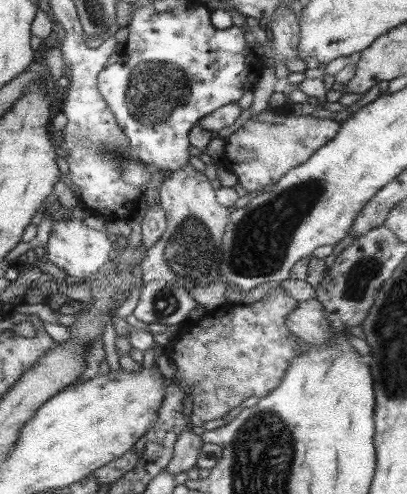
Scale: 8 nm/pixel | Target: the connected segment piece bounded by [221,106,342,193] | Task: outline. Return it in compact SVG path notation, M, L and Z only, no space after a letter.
M269 106L260 114L250 116L240 129L224 138L225 153L221 165L236 174L248 193L263 192L276 184L286 172L305 164L321 146L336 136L341 126L342 123L328 117L296 116L292 112L276 114Z

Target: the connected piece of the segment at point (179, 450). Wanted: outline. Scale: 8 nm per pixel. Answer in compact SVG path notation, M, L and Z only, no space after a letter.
M192 428L183 430L183 434L176 441L173 459L164 471L175 476L192 469L204 443L200 435L193 433Z

